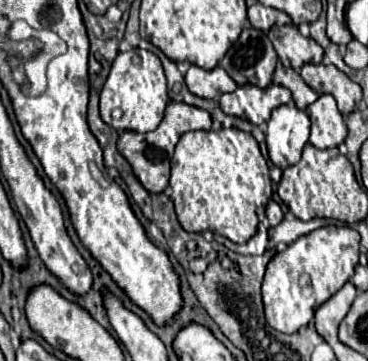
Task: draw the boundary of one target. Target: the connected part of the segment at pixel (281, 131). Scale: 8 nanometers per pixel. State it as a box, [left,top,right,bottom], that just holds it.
[267,105,309,169]

